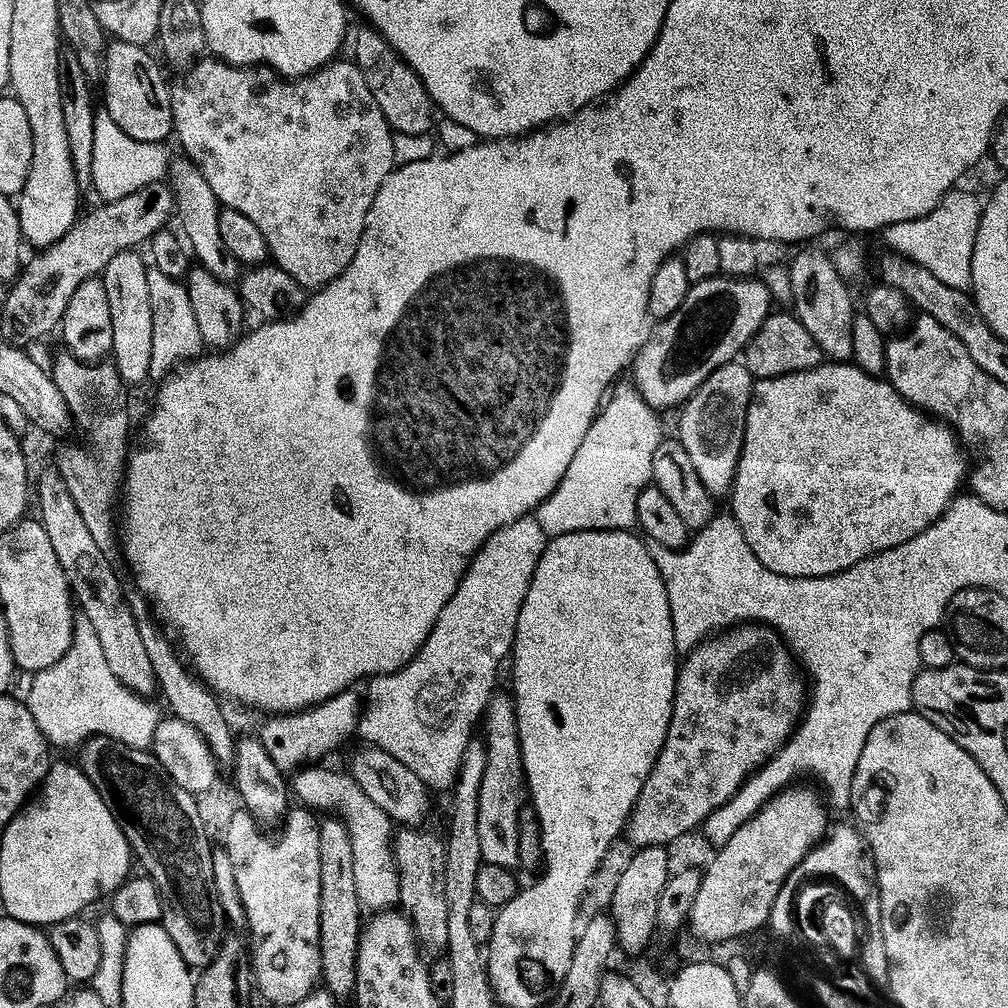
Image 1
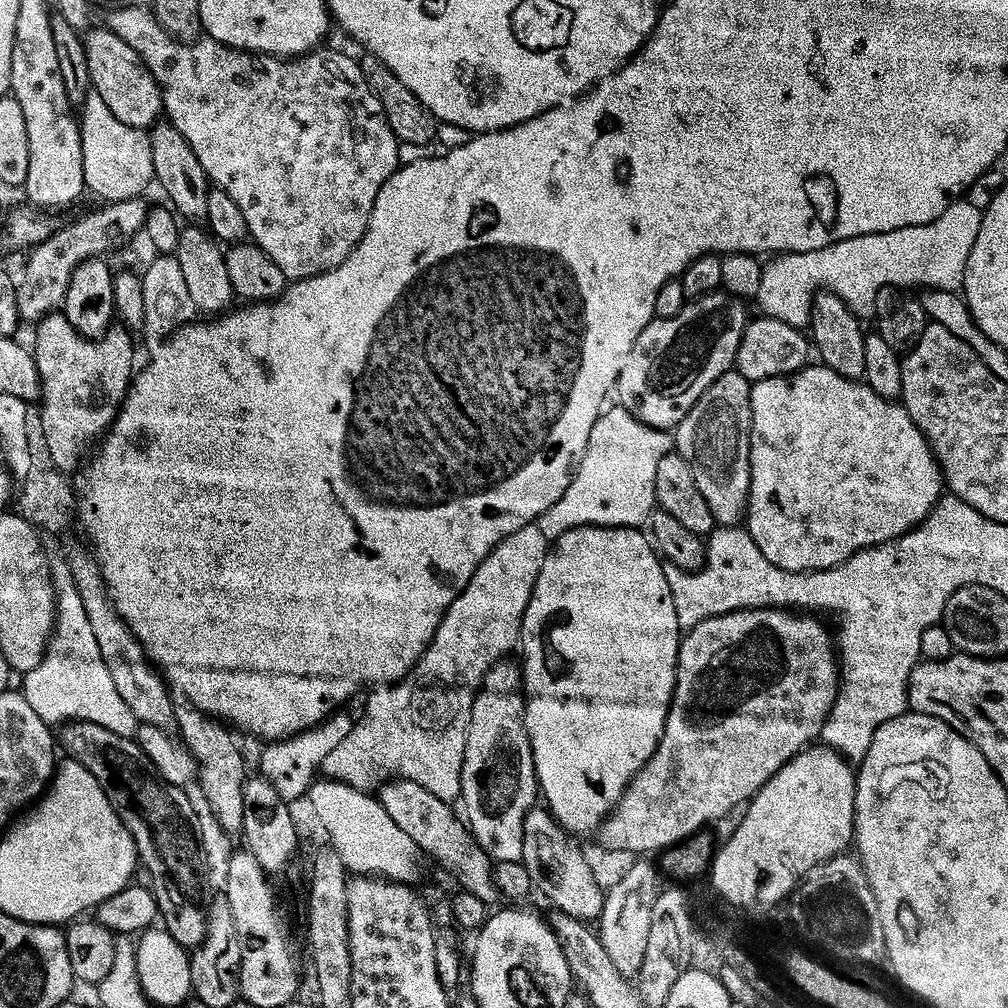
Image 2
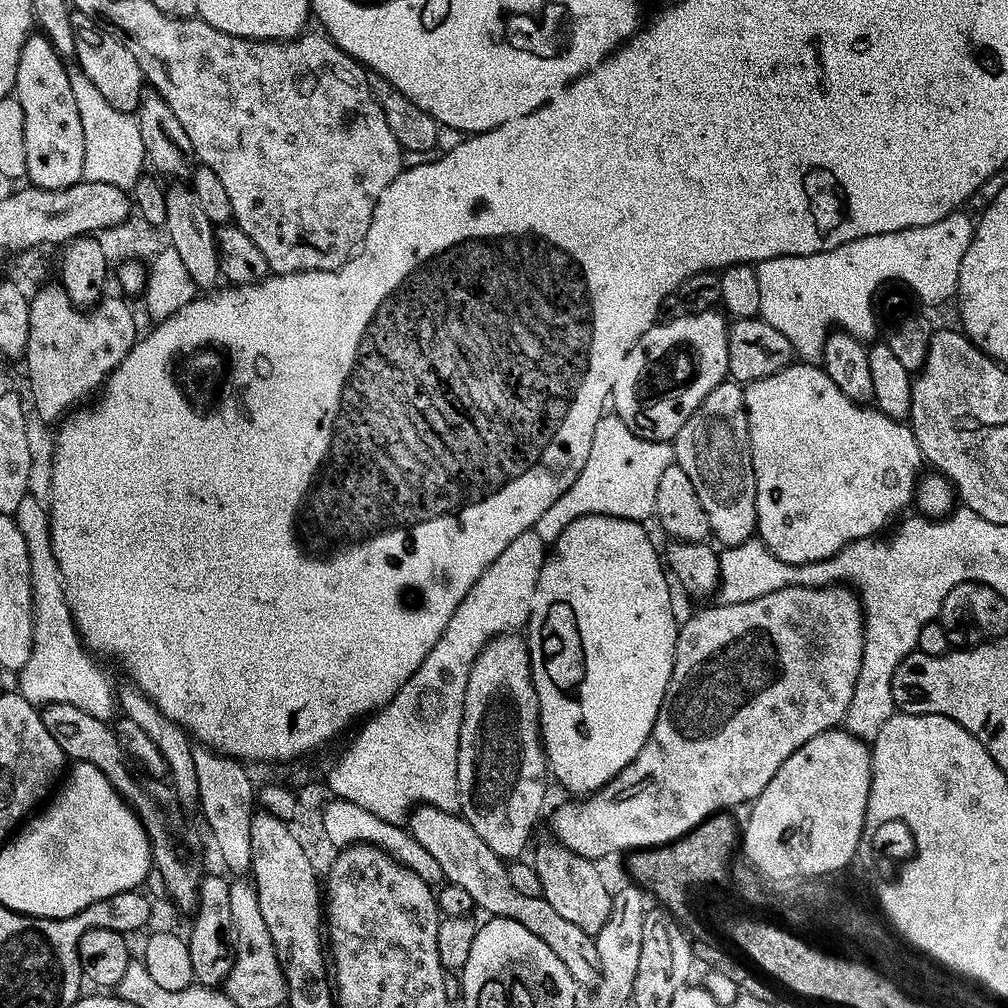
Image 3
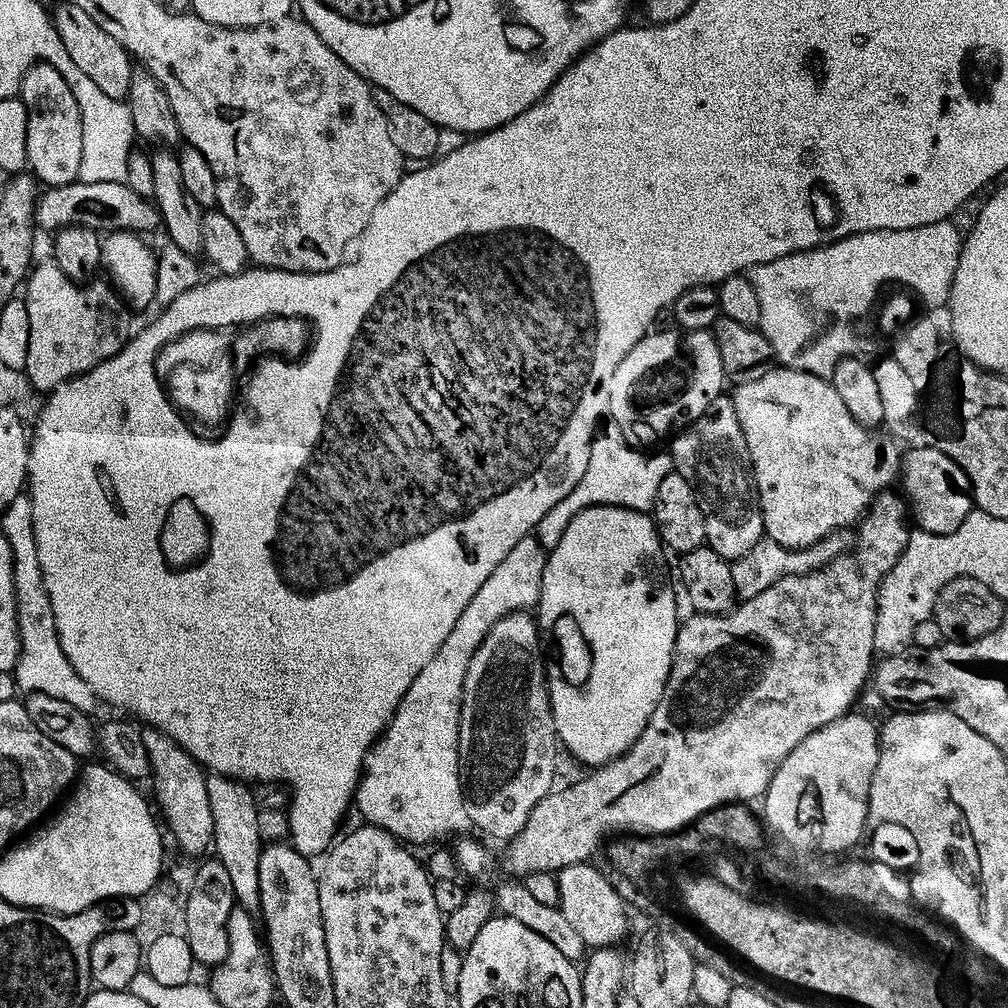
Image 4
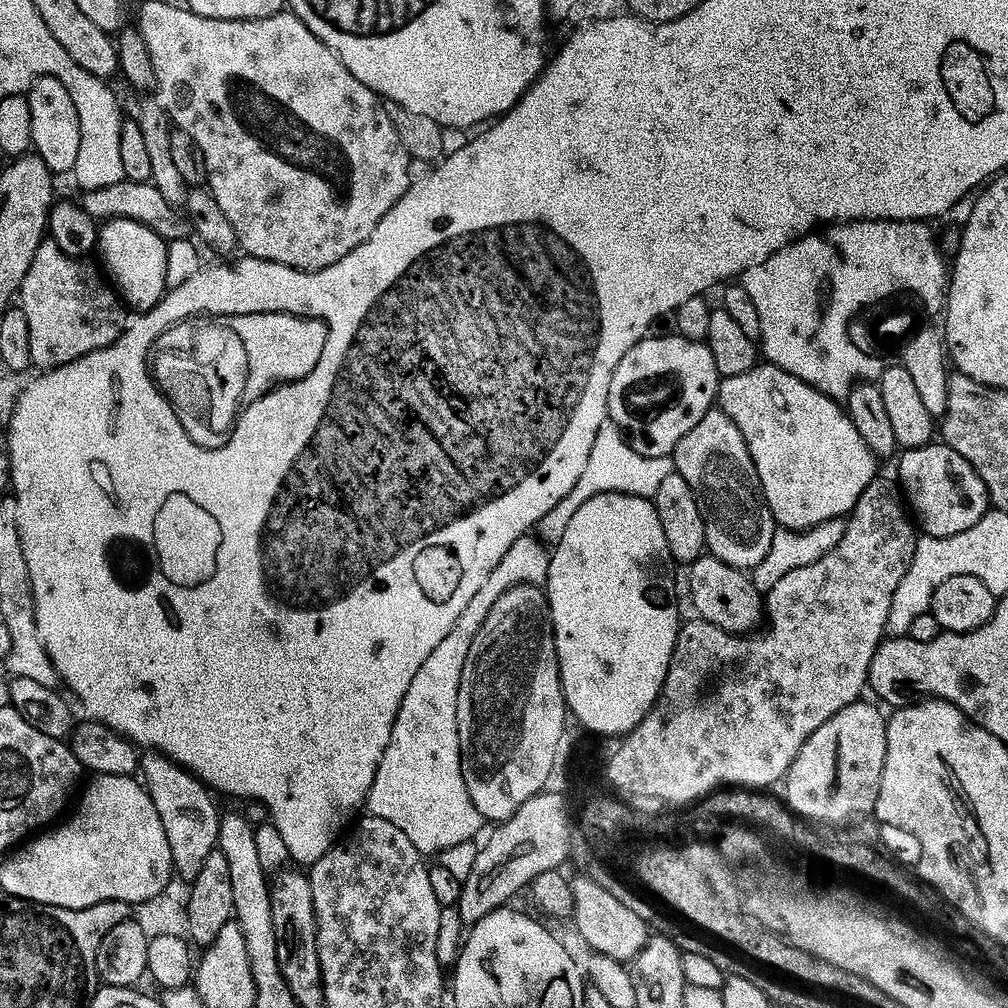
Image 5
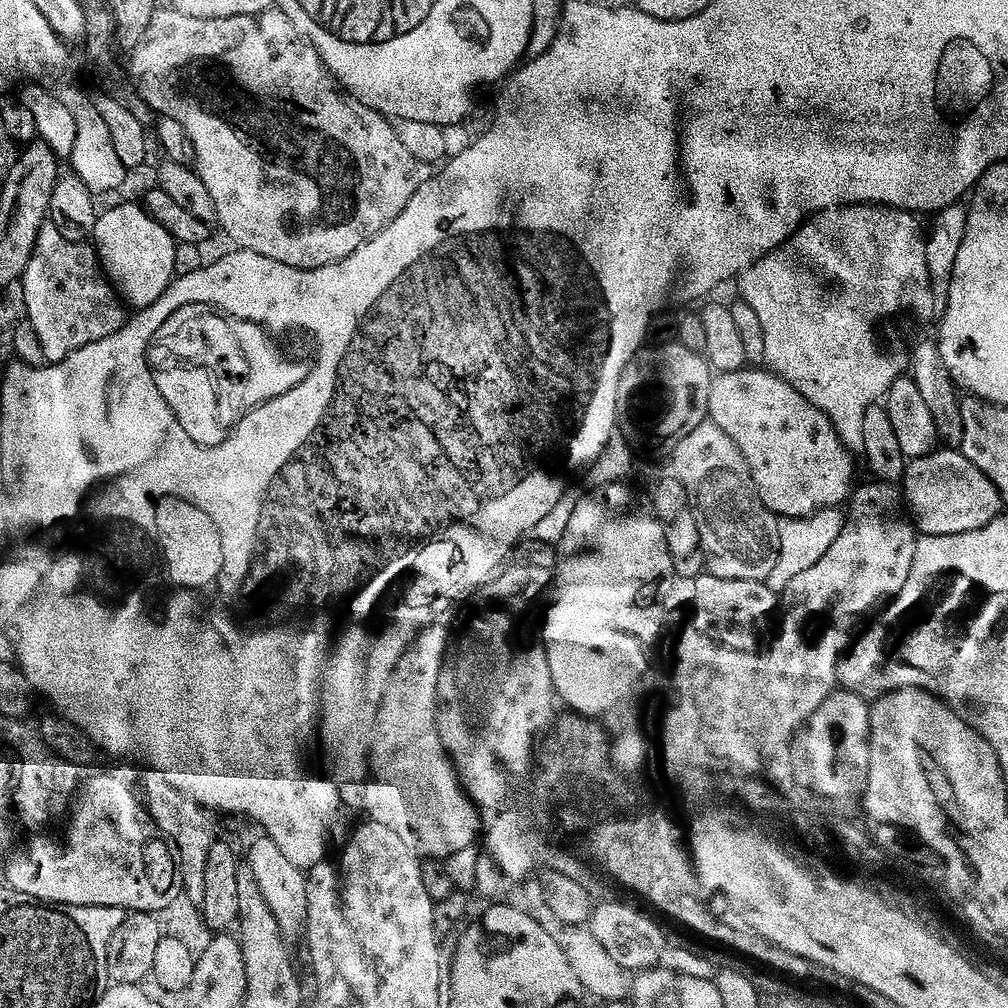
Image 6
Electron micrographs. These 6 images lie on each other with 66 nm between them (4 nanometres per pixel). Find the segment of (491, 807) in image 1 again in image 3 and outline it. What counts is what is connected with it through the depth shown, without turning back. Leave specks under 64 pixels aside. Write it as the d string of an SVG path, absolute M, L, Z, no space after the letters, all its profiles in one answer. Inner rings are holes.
M509 634L506 636L495 636L486 647L482 654L474 662L474 666L468 675L466 682L466 694L464 695L464 713L462 714L462 730L460 731L460 741L458 742L458 794L460 795L459 815L464 817L474 830L478 830L478 838L494 850L501 860L505 862L515 861L524 852L524 847L528 844L528 839L532 836L532 827L536 824L536 819L540 816L540 811L544 808L544 795L548 792L548 780L550 784L550 773L548 771L548 758L544 754L544 746L540 739L540 711L538 710L538 694L534 690L532 681L532 663L528 653L528 645L525 637L520 634Z

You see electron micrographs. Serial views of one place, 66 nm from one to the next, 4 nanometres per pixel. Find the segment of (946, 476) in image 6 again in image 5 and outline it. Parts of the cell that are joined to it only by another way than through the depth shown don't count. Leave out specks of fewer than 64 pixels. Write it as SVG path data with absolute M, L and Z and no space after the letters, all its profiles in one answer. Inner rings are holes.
M943 442L925 444L899 453L897 481L905 501L927 536L952 537L974 526L990 510L985 483L956 450Z

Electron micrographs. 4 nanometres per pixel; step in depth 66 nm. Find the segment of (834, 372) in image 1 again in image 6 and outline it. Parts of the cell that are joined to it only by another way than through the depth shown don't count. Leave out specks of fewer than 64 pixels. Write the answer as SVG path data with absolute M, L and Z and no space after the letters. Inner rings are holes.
M745 366L733 372L716 372L710 382L707 419L712 420L718 430L729 435L738 450L742 450L742 458L746 458L746 466L762 502L777 517L808 516L820 508L843 505L849 499L854 487L853 453L838 438L828 416L806 402L806 398L802 398L802 394L798 394L790 382L775 372L760 366Z

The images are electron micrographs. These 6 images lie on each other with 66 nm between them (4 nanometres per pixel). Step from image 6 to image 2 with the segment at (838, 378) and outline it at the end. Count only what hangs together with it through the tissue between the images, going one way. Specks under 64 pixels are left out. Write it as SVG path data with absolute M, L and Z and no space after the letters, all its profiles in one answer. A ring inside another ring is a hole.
M961 198L946 206L934 222L922 226L902 226L902 230L846 238L822 250L773 255L769 259L772 261L764 264L755 303L760 303L763 315L804 330L812 319L812 301L821 290L846 302L857 318L870 315L876 291L887 289L896 280L920 280L920 290L937 288L959 293L964 287L970 246L978 238L981 215L981 205Z

